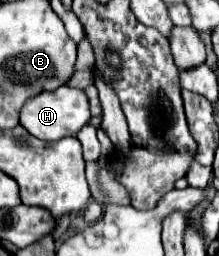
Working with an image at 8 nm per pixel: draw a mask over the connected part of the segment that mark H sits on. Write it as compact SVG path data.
M62 85L56 91L42 91L40 95L28 99L20 111L20 125L34 137L42 141L58 141L68 135L76 135L90 119L88 97L84 91Z

